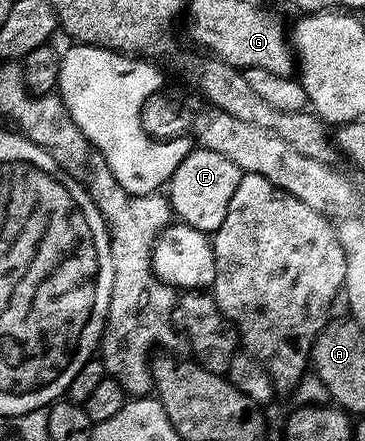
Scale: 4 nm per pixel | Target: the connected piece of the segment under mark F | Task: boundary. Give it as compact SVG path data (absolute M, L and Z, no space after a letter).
M191 148L184 163L172 171L168 182L168 200L173 216L183 225L213 235L220 223L224 223L224 215L228 215L228 203L232 203L232 195L236 195L236 187L240 187L242 174L242 169L236 167L232 159L224 159L224 155L217 151Z

